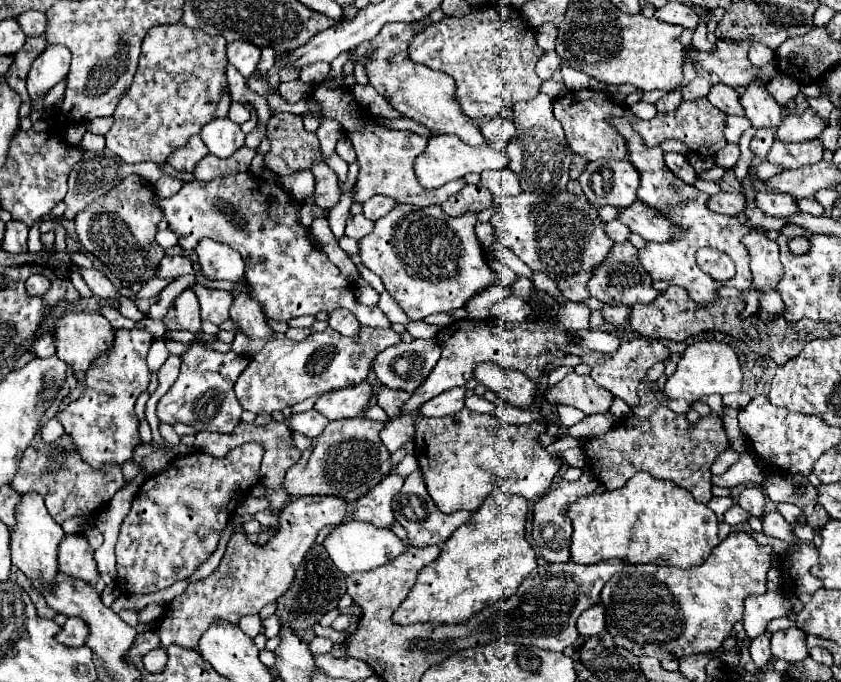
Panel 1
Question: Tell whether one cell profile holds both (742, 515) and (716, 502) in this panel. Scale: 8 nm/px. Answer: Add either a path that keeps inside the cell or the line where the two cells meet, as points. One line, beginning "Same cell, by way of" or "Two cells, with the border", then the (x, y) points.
Two cells, with the border (722, 520), (722, 518), (725, 516), (725, 513), (728, 511), (728, 508), (730, 508), (730, 506), (735, 506), (737, 503)

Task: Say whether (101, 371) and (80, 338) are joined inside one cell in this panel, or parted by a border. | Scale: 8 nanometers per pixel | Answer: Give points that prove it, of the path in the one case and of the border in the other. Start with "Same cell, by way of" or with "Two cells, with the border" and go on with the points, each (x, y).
Two cells, with the border (60, 412), (69, 403), (81, 398), (86, 389), (86, 372), (92, 367), (94, 360), (109, 353), (110, 348), (113, 347), (116, 330)

